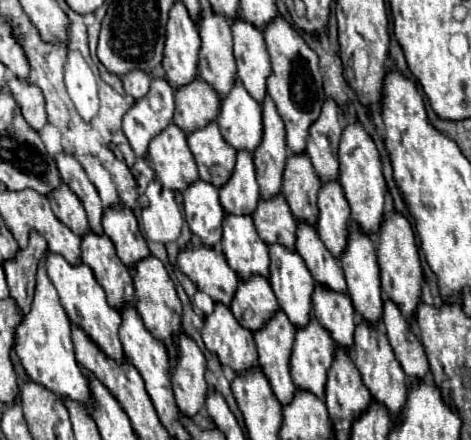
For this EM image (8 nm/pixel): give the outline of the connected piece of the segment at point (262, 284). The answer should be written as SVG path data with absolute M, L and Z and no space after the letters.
M252 274L246 280L238 280L230 310L244 328L254 332L262 328L266 320L278 310L278 302L268 280L260 274Z

